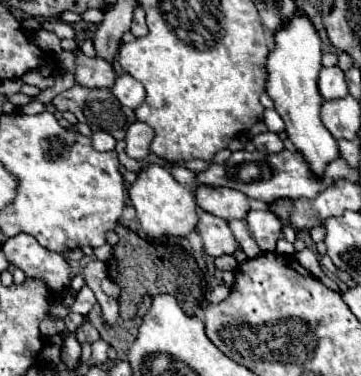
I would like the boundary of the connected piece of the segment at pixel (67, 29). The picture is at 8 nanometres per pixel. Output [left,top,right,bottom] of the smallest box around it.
[41,21,75,39]

